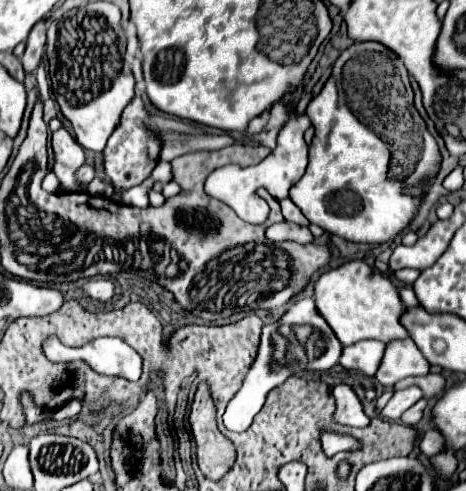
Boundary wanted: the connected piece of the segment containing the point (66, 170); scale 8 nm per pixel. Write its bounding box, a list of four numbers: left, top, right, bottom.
[51,128,85,192]

